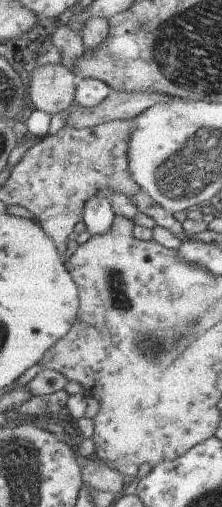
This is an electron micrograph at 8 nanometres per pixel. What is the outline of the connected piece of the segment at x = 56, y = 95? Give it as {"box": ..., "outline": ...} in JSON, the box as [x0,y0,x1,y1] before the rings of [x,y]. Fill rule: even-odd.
{"box":[31,63,79,115],"outline":[[[61,63],[39,66],[31,80],[31,105],[37,110],[59,115],[77,101],[79,77]]]}

